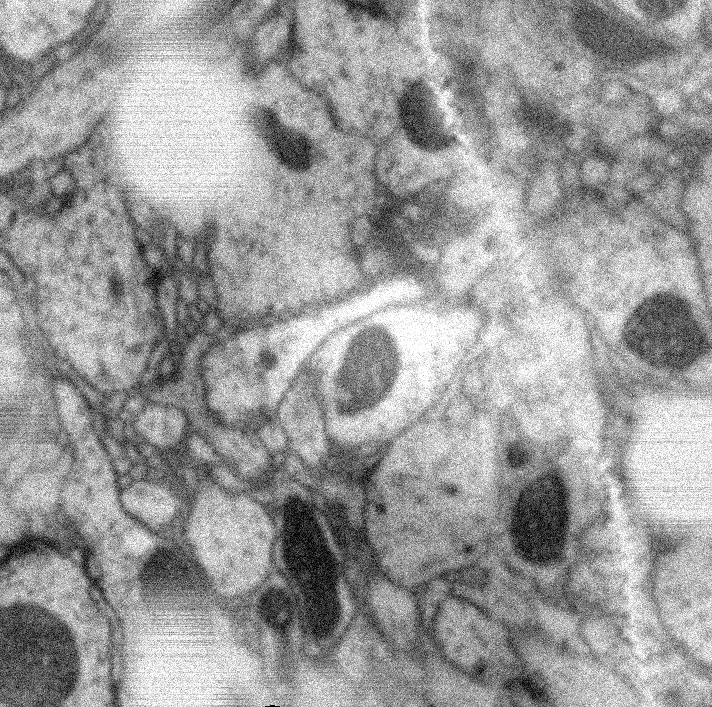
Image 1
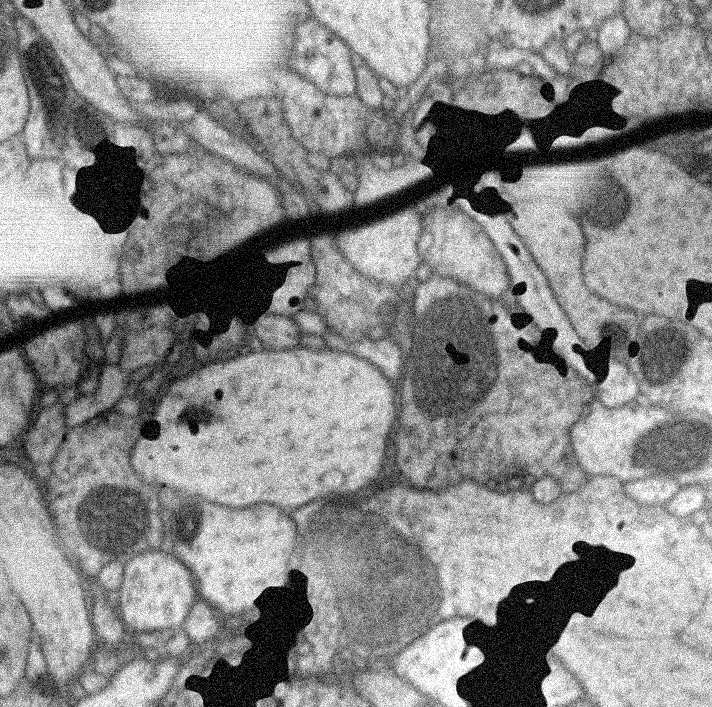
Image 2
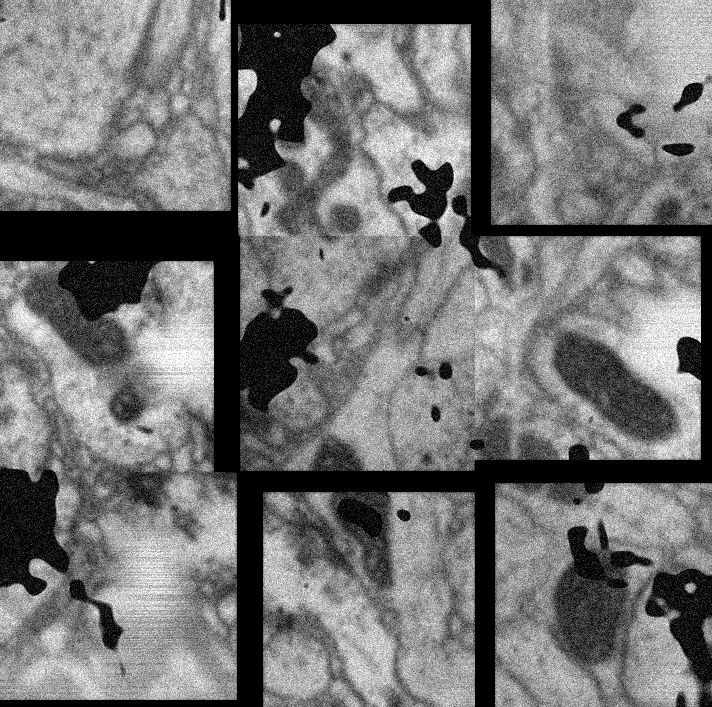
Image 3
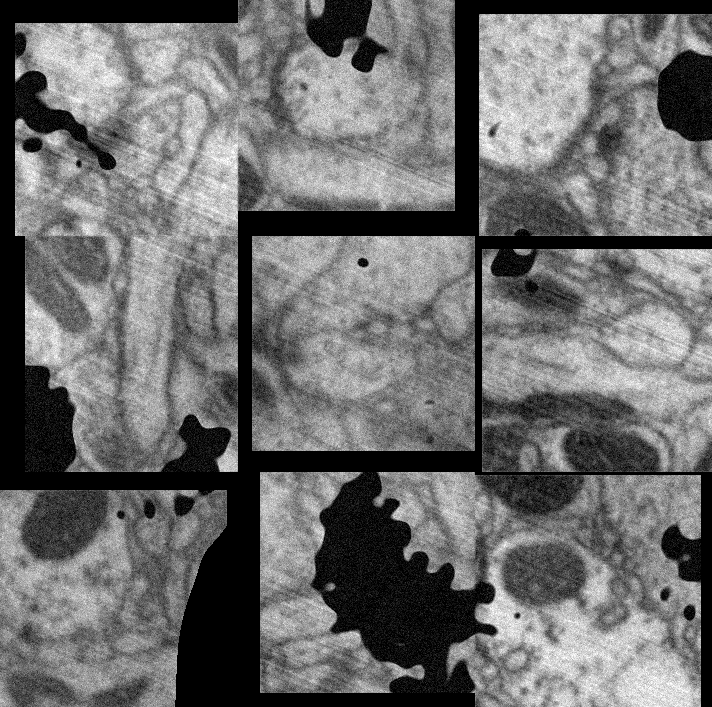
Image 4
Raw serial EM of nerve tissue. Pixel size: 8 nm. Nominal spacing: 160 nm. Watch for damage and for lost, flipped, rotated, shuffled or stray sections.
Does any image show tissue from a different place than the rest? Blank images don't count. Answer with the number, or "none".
2

